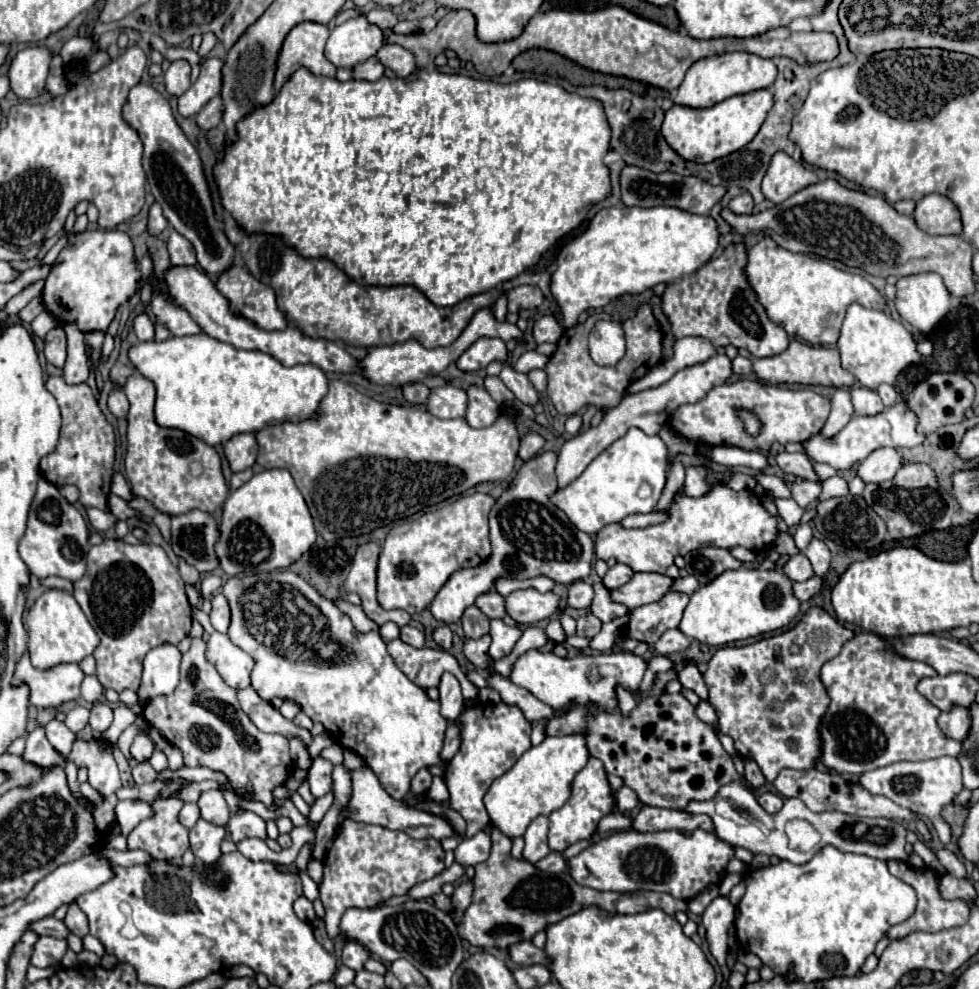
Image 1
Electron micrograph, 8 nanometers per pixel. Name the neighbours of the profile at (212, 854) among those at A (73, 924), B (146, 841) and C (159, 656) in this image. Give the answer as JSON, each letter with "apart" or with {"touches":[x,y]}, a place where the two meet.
{"A":"apart","B":{"touches":[188,840]},"C":"apart"}

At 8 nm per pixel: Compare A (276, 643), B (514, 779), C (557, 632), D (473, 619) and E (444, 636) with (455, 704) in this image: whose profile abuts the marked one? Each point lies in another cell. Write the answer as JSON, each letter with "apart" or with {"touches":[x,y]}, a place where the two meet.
{"A":{"touches":[440,712]},"B":"apart","C":"apart","D":"apart","E":"apart"}

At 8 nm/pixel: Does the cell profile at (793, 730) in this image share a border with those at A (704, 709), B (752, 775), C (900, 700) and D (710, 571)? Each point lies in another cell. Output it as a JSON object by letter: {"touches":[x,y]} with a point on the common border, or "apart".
{"A":{"touches":[716,715]},"B":{"touches":[759,768]},"C":{"touches":[827,696]},"D":"apart"}

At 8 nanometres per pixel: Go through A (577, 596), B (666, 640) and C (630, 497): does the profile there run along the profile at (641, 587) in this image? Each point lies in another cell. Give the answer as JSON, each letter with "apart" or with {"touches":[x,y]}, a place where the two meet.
{"A":"apart","B":"apart","C":"apart"}

